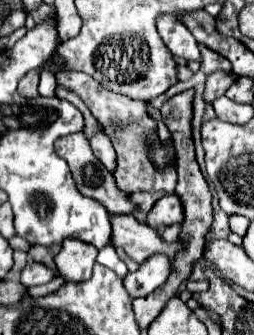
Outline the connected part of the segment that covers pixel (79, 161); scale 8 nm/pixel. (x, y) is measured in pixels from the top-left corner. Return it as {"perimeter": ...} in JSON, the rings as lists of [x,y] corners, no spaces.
{"perimeter":[[[76,132],[76,134],[70,134],[70,136],[62,136],[62,138],[56,140],[54,146],[56,146],[56,154],[68,162],[70,172],[72,172],[72,178],[74,178],[78,190],[84,196],[90,196],[90,198],[102,202],[104,208],[110,214],[134,214],[134,210],[138,210],[138,206],[130,200],[130,196],[116,186],[116,180],[112,176],[112,172],[106,170],[106,166],[94,156],[94,152],[90,150],[90,144],[88,144],[84,132]]]}

